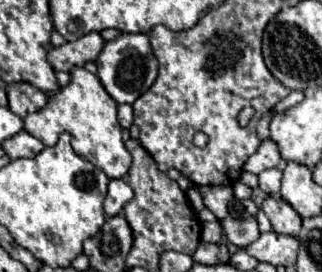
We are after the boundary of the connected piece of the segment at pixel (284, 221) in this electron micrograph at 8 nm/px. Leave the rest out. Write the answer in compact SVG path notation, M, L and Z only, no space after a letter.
M268 196L262 204L262 210L270 218L272 228L278 234L298 236L298 232L302 228L302 218L286 200L282 200L280 196Z

